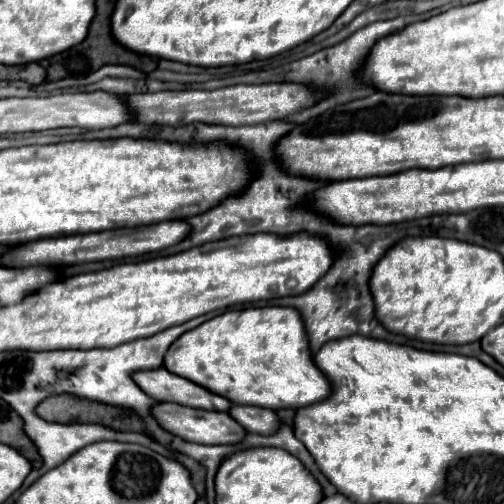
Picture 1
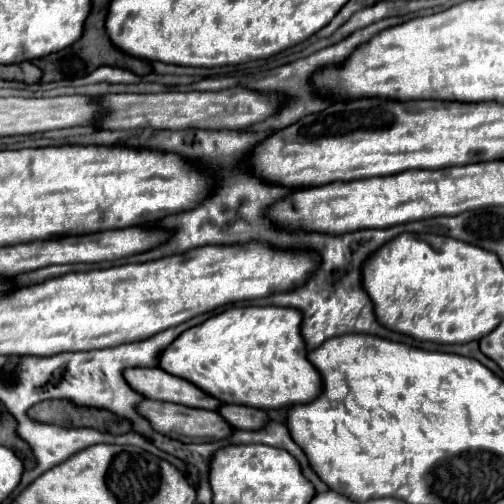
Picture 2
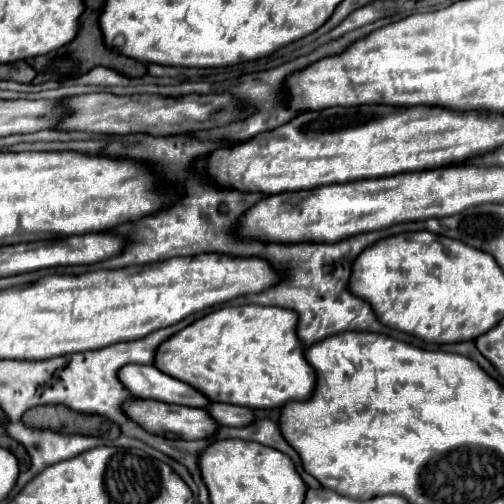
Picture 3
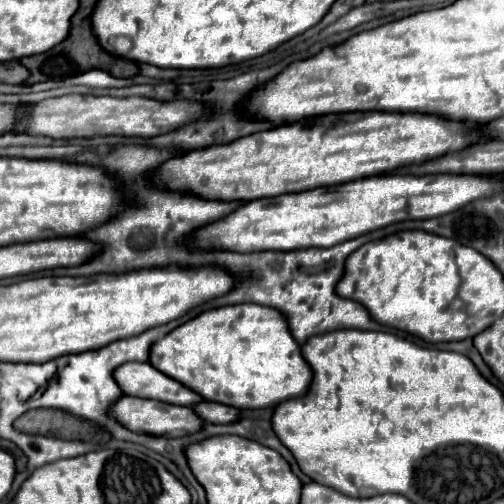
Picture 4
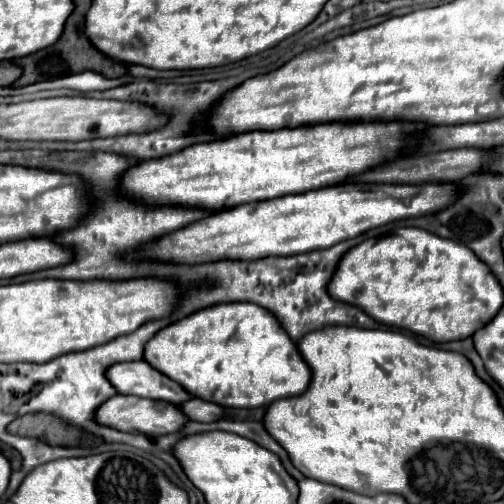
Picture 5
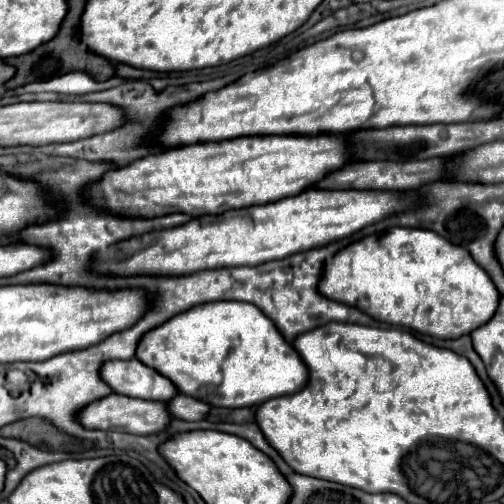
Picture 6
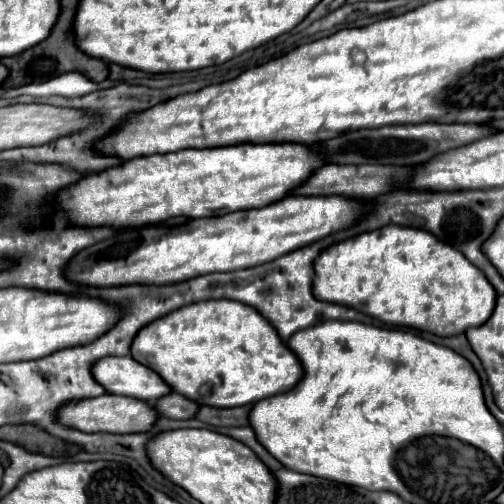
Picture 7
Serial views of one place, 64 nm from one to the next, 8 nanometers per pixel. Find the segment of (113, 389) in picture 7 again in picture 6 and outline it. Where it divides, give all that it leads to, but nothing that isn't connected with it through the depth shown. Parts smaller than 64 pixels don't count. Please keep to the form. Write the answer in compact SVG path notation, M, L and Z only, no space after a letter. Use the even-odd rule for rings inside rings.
M108 360L100 368L100 378L116 394L178 394L176 386L140 360Z

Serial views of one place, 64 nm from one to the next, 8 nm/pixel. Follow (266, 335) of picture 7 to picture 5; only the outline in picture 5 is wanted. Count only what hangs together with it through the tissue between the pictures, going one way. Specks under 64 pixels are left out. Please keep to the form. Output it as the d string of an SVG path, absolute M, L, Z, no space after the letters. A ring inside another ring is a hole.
M252 302L216 304L198 310L178 322L172 322L146 342L144 360L158 372L178 382L188 394L224 408L258 408L268 406L270 402L280 398L298 396L308 388L312 376L294 342L284 336L284 328L280 328L280 322L270 312L264 312L264 308Z

